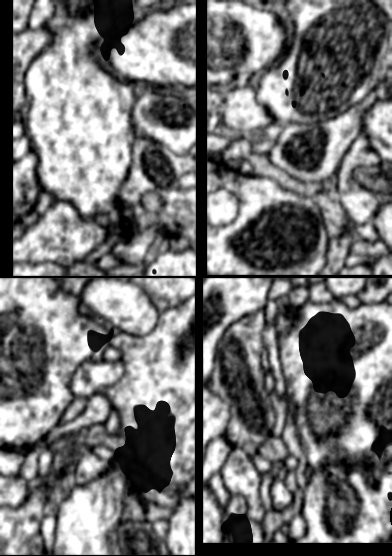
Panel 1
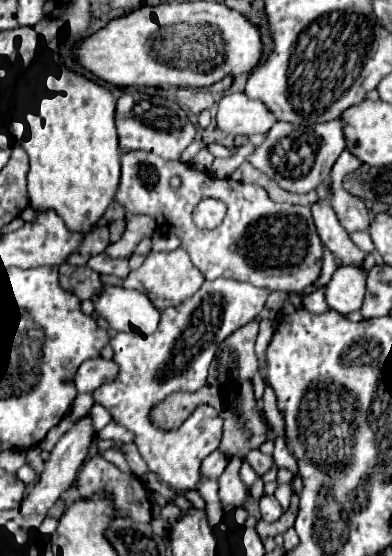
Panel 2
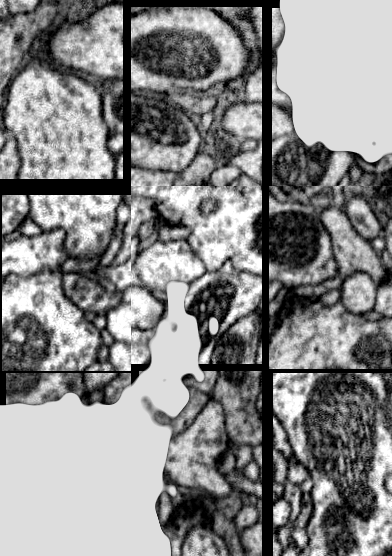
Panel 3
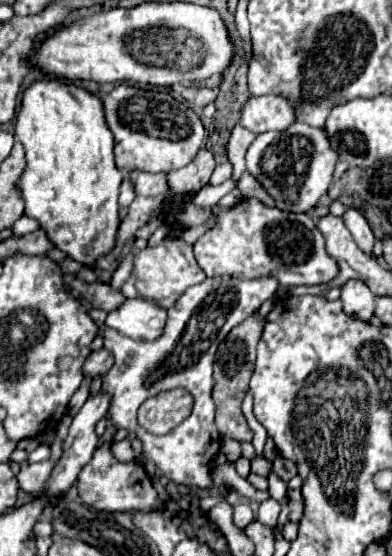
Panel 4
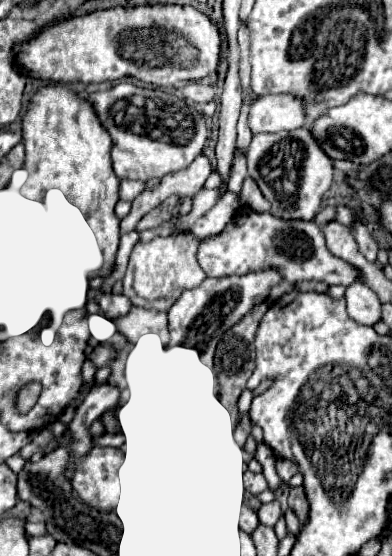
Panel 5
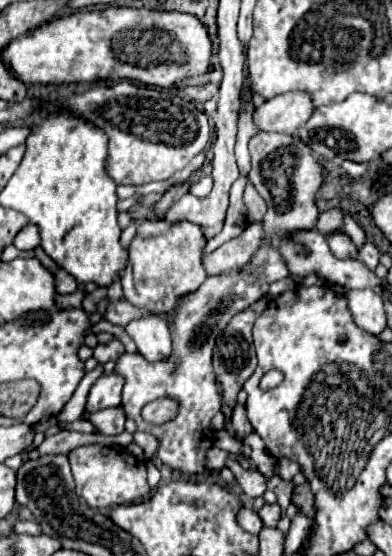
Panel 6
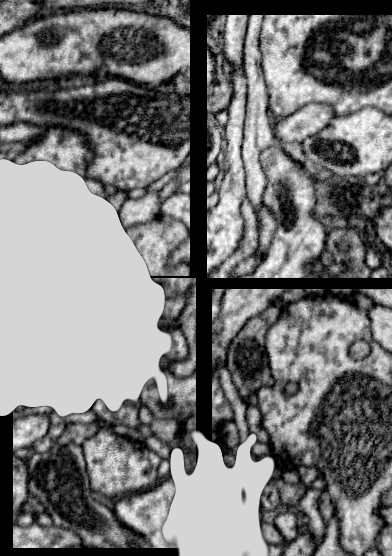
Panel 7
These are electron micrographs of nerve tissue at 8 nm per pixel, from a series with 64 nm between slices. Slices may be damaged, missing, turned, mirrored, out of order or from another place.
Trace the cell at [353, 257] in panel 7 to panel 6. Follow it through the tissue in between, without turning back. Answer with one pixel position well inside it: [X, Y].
[331, 221]

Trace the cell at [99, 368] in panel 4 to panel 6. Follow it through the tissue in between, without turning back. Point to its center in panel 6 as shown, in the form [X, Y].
[112, 351]

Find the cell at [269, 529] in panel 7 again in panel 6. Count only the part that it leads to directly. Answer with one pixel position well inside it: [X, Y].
[250, 521]

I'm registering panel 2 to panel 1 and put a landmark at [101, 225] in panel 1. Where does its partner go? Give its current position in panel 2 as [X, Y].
[88, 227]

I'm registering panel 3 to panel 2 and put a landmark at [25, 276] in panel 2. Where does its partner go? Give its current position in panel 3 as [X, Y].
[27, 285]

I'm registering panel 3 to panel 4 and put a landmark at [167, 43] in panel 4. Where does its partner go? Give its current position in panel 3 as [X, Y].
[167, 49]

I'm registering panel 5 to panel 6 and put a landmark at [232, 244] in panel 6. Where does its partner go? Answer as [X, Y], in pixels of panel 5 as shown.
[232, 244]

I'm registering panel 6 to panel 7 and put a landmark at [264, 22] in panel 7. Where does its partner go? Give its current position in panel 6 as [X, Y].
[254, 8]

